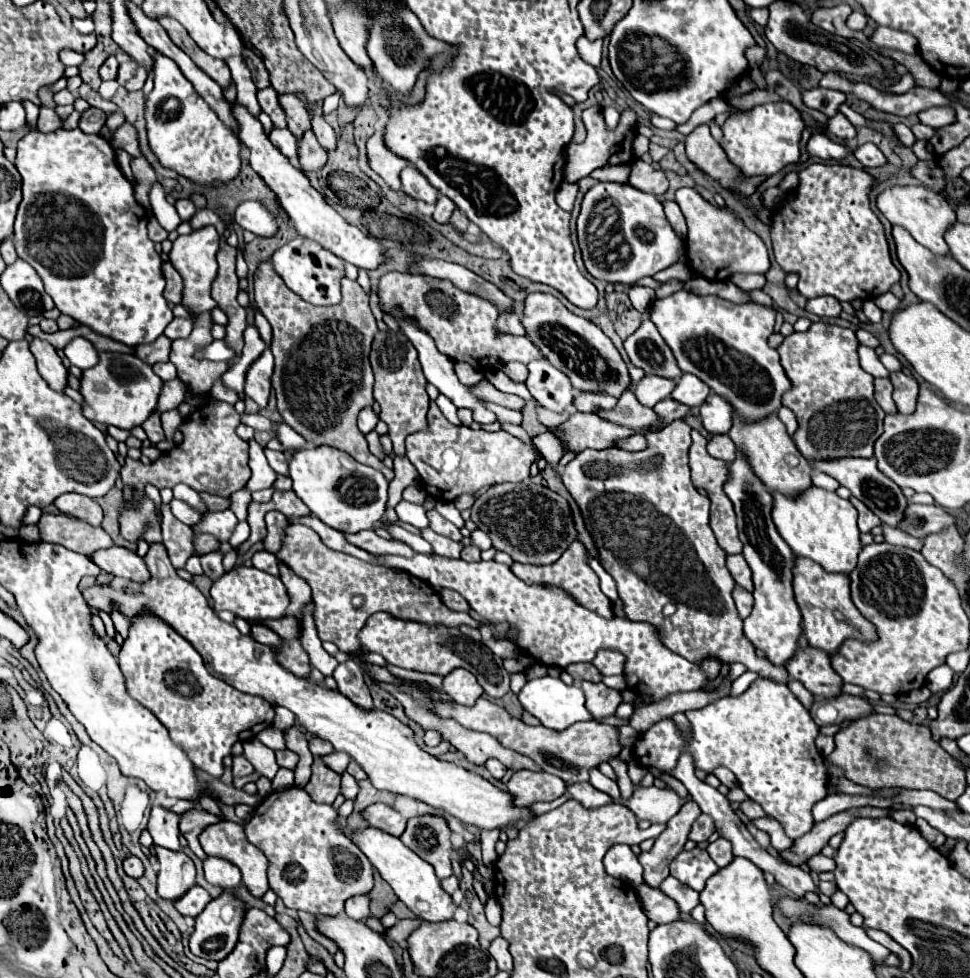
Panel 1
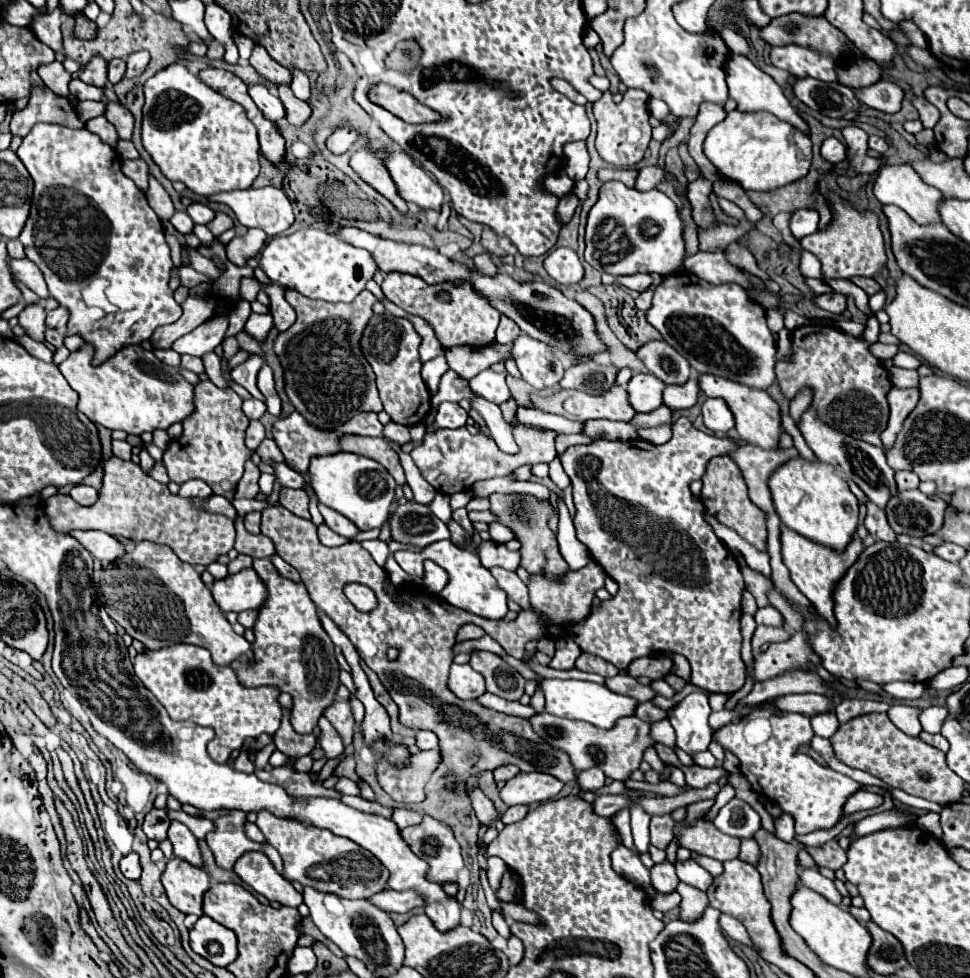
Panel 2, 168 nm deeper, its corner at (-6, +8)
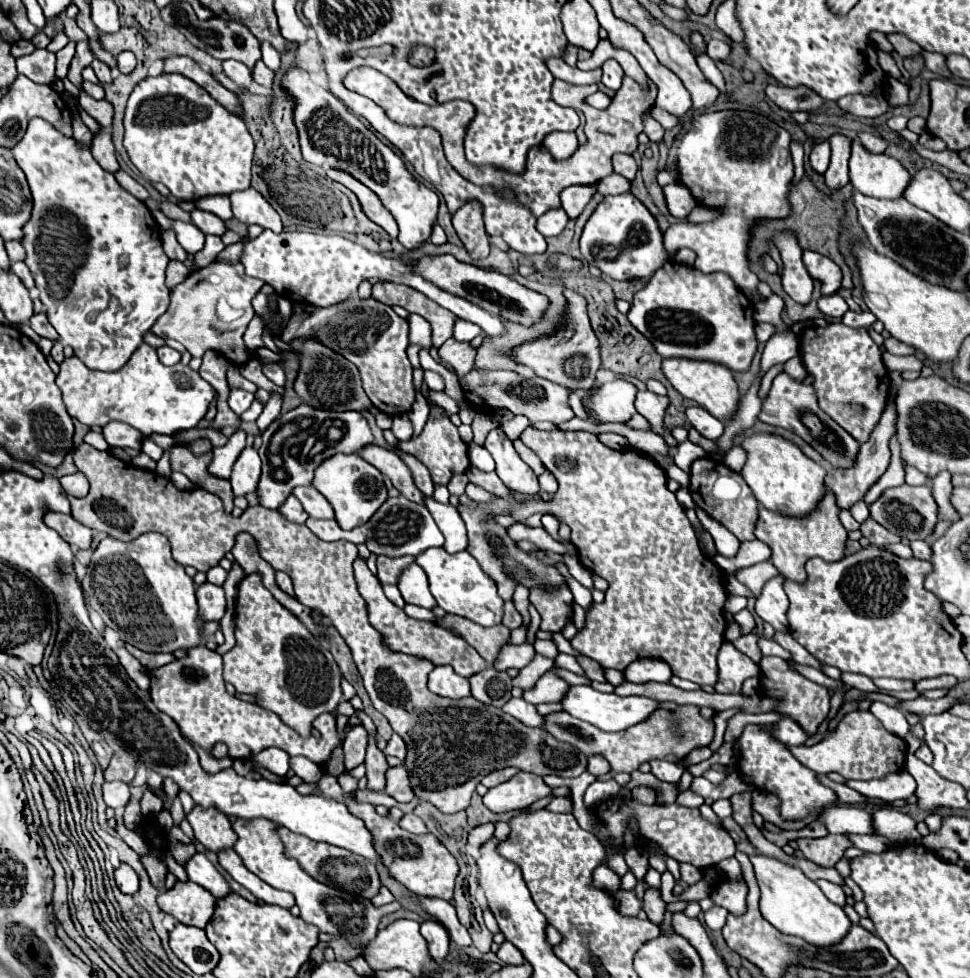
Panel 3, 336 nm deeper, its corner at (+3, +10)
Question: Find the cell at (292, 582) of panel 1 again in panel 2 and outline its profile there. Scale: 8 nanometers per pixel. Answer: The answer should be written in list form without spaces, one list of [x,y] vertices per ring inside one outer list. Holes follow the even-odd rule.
[[[269,558],[254,559],[252,567],[268,586],[268,598],[258,608],[258,618],[252,628],[252,660],[240,656],[230,664],[230,668],[236,672],[236,678],[242,686],[274,686],[278,692],[290,694],[292,728],[298,734],[308,734],[314,730],[324,710],[334,704],[334,696],[340,686],[340,666],[334,644],[320,626],[316,606],[302,584],[294,584],[282,577]]]

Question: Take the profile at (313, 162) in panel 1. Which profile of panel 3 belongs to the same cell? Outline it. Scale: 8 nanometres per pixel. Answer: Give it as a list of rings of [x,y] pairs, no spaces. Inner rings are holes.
[[[259,60],[259,62],[255,64],[255,68],[253,68],[253,80],[255,80],[257,84],[261,84],[263,88],[269,88],[269,90],[271,90],[273,78],[275,78],[275,72],[269,70],[269,68]]]

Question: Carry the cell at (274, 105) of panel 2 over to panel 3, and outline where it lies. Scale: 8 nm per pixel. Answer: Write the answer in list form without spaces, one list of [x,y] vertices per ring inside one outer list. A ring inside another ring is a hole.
[[[225,60],[223,62],[223,72],[239,86],[239,90],[249,90],[249,86],[253,84],[251,70],[237,60]]]

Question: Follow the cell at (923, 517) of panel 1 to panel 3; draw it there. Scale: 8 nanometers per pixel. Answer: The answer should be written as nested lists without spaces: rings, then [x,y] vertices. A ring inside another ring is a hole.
[[[897,486],[897,488],[889,488],[885,490],[871,506],[871,518],[877,520],[881,526],[885,526],[887,530],[895,532],[901,536],[899,528],[899,518],[903,518],[905,512],[915,510],[917,514],[921,514],[921,526],[915,530],[907,530],[907,538],[909,540],[925,540],[927,536],[931,536],[935,524],[937,524],[937,504],[931,496],[931,488],[929,486]]]

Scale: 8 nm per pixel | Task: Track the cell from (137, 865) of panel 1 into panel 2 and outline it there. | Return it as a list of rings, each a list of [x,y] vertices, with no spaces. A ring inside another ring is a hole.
[[[128,854],[120,860],[120,872],[128,878],[128,880],[138,880],[138,874],[142,872],[140,862],[138,862],[138,854]]]

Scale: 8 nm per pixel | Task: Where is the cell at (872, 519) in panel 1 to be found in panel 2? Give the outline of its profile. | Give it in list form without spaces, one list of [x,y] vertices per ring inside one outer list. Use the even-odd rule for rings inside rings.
[[[868,502],[868,514],[866,514],[866,520],[864,520],[864,526],[868,528],[868,532],[872,536],[876,536],[876,540],[884,540],[884,542],[894,542],[898,536],[896,532],[892,532],[888,520],[886,520],[886,514],[882,508],[874,506],[872,502]]]

